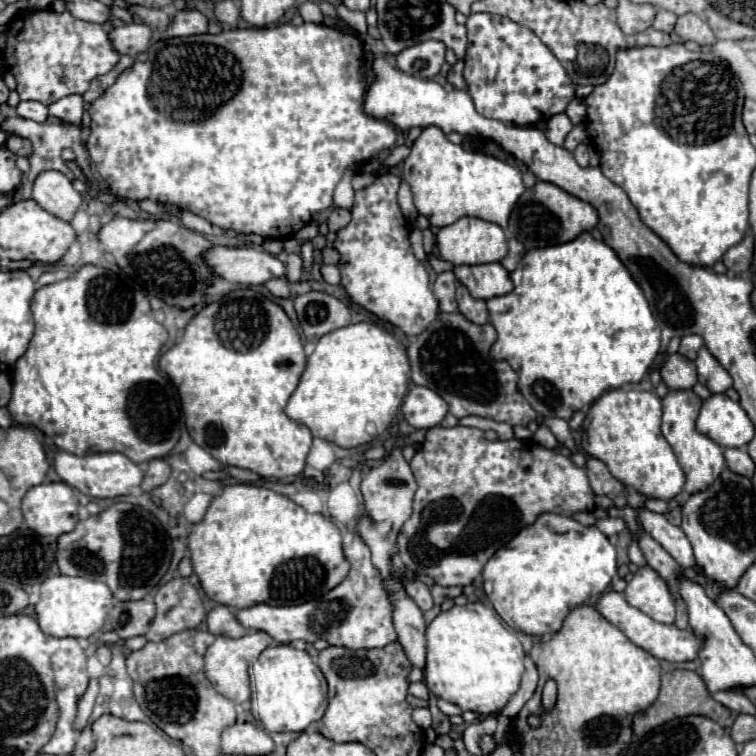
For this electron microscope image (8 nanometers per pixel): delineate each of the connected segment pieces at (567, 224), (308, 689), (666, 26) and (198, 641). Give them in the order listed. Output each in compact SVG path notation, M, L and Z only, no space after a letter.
M537 181L535 187L527 189L523 197L519 197L509 219L509 233L515 239L519 239L527 249L549 247L549 245L561 245L573 241L581 233L591 231L597 225L597 221L599 217L589 203L571 197L567 191L559 189L557 185Z
M273 645L267 647L259 659L251 667L251 713L267 731L305 731L313 721L323 717L328 704L325 701L321 679L319 679L319 667L311 661L311 657L305 651L297 651L291 645Z
M661 9L661 11L657 13L657 17L655 17L655 23L653 23L653 27L655 27L657 31L671 33L671 31L673 31L673 27L675 27L675 21L677 21L677 15L675 15L675 13Z
M197 631L197 635L195 635L195 651L197 651L199 655L205 655L207 647L209 647L213 641L215 641L215 635L213 635L213 633L209 633L209 631Z

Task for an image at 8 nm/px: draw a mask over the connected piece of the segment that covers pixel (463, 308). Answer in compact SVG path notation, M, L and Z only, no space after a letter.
M465 287L457 289L457 303L459 303L459 313L463 313L469 321L473 321L477 325L483 325L489 321L487 303L483 299L471 297Z

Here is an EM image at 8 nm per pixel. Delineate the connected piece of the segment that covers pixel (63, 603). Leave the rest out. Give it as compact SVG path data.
M55 575L41 583L41 599L35 605L37 623L45 635L51 637L91 637L103 629L109 609L113 607L113 595L107 585L85 577Z

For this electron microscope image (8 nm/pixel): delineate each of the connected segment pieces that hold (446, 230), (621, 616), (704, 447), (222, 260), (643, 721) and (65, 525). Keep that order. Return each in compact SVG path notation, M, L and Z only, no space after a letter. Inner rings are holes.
M461 217L449 227L443 227L437 233L437 247L443 261L457 265L481 265L481 263L493 263L501 261L507 255L507 239L499 225L487 223L483 219L475 217Z
M607 591L599 597L595 609L609 621L613 623L615 627L619 627L637 647L645 649L647 653L651 653L653 657L657 659L665 659L665 661L673 661L673 663L679 663L679 661L689 661L689 659L695 659L697 657L697 651L701 647L701 639L689 629L689 631L681 631L677 629L675 625L663 625L663 623L657 623L653 621L651 617L647 617L645 613L641 613L639 609L631 607L623 593L617 593L617 591Z
M679 389L679 391L669 391L661 401L663 401L663 427L661 427L661 431L667 439L667 443L673 447L677 461L687 477L685 491L697 493L699 489L707 489L707 485L711 485L711 481L715 481L715 477L719 477L719 473L723 471L725 459L723 459L723 449L715 441L711 441L707 435L701 435L695 429L695 421L701 411L703 399L693 389Z
M215 247L207 253L207 265L219 277L241 285L263 285L269 279L287 279L287 265L255 247Z
M675 669L675 671L669 671L669 673L665 673L661 677L661 693L659 693L657 701L649 709L645 709L645 711L641 711L641 713L635 715L635 719L633 719L633 731L637 735L645 735L647 731L655 729L655 727L659 727L659 725L663 725L663 723L667 723L667 721L671 721L675 717L687 717L687 715L703 715L703 717L709 717L709 719L717 721L721 727L725 727L725 729L729 729L733 725L735 717L737 717L735 711L731 711L725 705L717 703L709 695L703 679L695 671Z
M41 483L23 497L23 517L39 535L63 535L77 525L77 499L67 483Z

